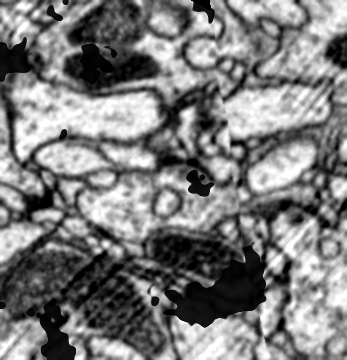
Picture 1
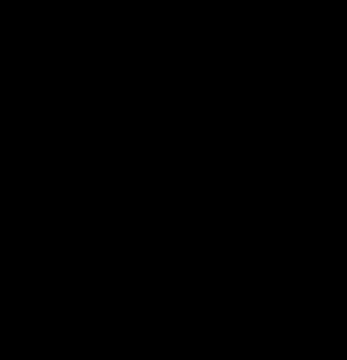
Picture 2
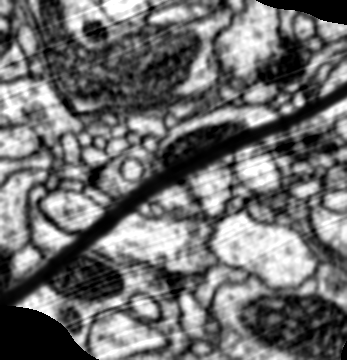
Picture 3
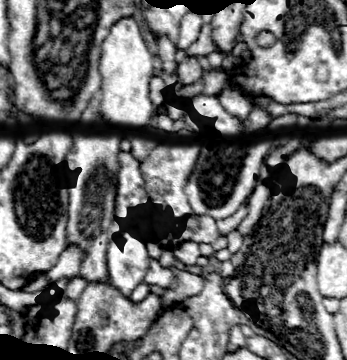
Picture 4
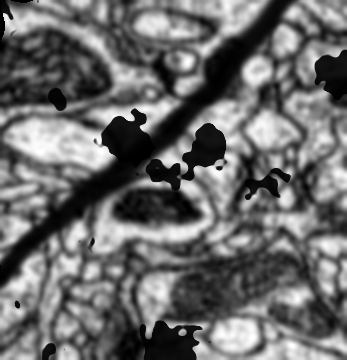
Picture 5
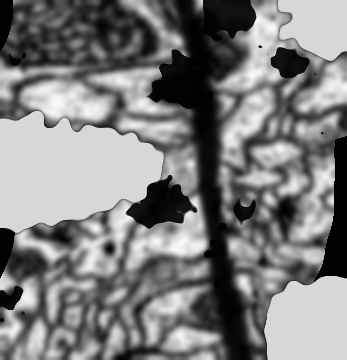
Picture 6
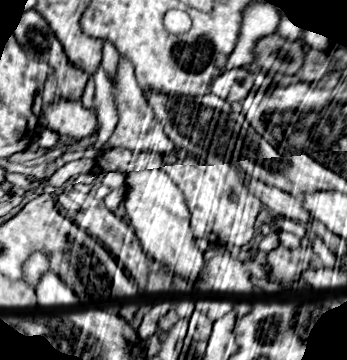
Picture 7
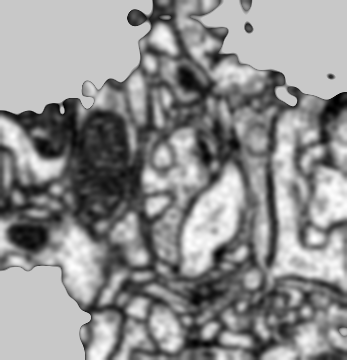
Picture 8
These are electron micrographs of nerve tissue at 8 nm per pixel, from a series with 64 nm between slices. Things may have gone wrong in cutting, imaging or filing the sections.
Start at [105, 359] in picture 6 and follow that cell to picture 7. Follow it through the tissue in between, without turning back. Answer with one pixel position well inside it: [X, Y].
[149, 326]

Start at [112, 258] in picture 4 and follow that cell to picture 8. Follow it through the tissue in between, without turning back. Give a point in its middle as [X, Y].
[164, 325]

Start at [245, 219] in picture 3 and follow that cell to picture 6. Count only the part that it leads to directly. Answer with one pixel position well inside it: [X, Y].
[60, 100]

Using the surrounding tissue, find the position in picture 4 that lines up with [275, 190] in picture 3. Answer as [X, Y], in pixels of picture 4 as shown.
[183, 90]

